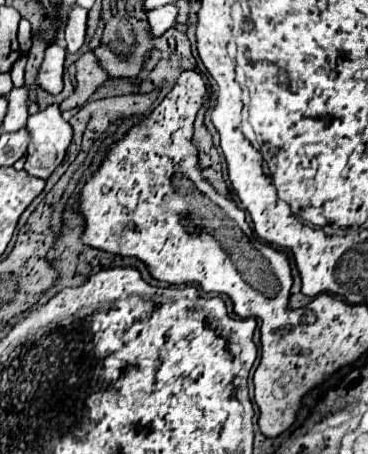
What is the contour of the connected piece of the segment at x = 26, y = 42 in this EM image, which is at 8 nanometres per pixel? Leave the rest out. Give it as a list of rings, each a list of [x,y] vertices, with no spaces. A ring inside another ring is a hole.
[[[24,18],[19,23],[17,38],[21,51],[27,53],[32,46],[32,33],[31,24]]]

